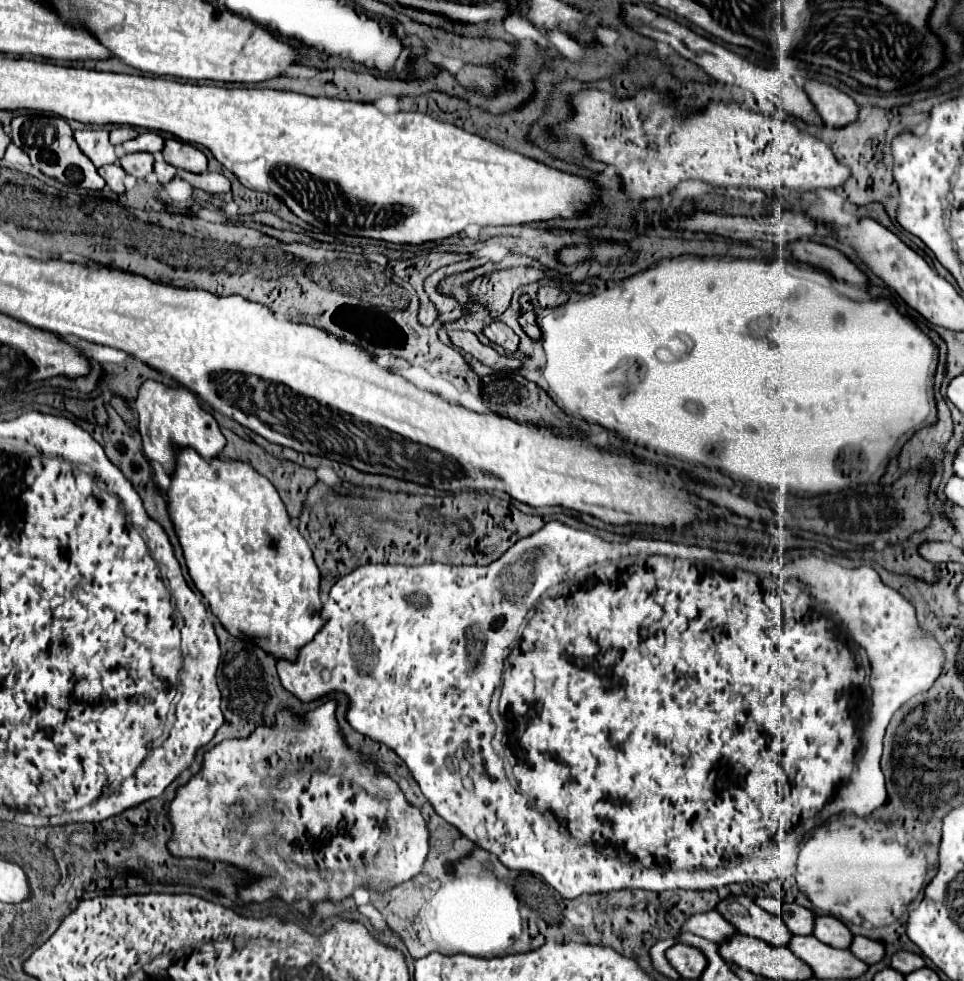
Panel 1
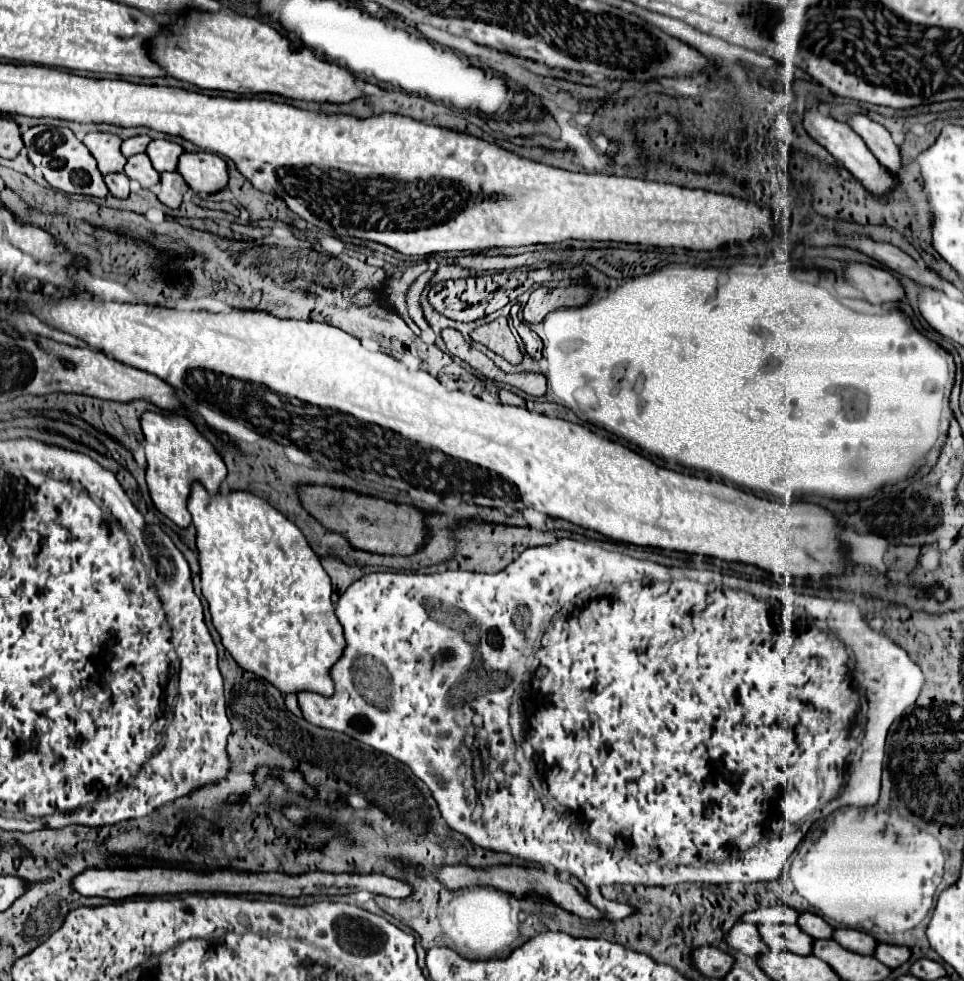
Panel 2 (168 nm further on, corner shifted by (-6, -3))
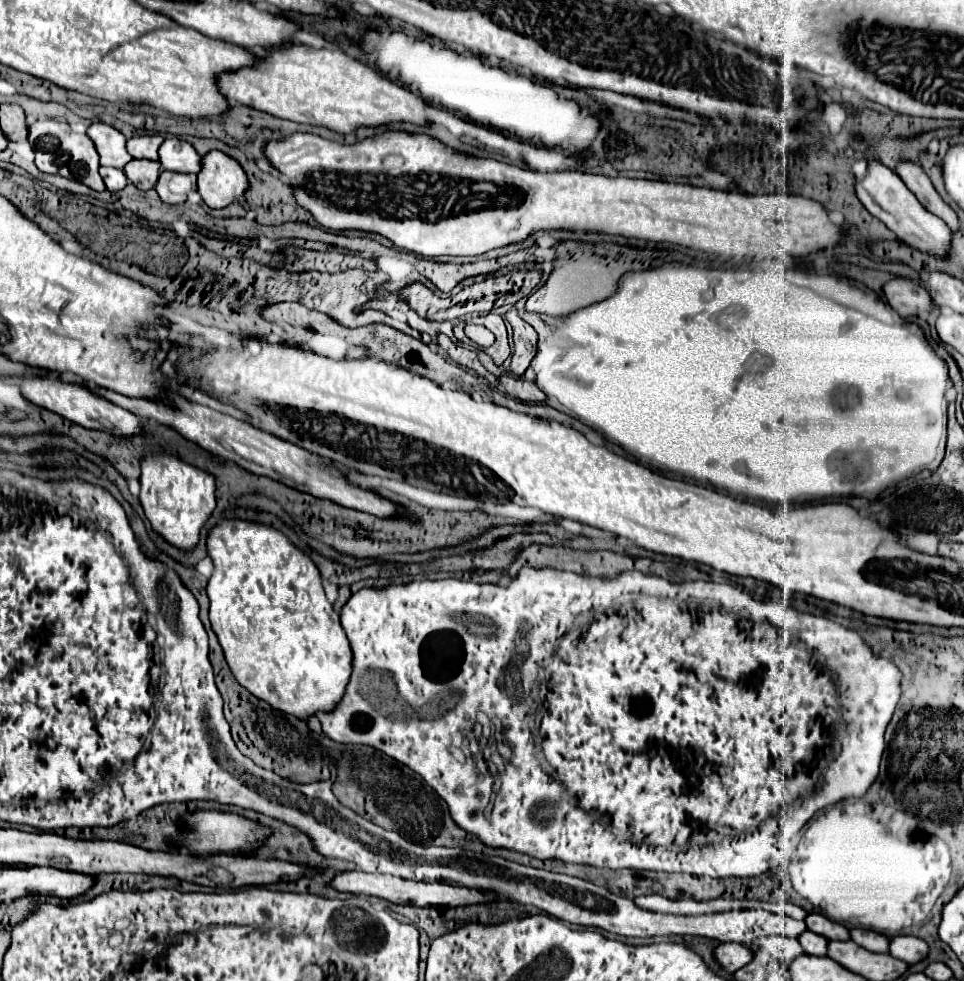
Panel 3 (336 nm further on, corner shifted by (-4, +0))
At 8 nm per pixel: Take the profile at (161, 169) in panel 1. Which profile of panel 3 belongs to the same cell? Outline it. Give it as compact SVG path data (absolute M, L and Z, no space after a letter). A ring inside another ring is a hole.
M161 171L155 189L165 203L183 203L189 191L195 189L195 181L197 181L197 175Z

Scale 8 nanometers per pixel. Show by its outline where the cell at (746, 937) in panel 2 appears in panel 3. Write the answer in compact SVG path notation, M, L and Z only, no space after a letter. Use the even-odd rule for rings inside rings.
M763 937L761 939L761 951L769 953L771 957L775 957L783 963L791 963L793 957L805 955L799 941L789 939L789 937Z

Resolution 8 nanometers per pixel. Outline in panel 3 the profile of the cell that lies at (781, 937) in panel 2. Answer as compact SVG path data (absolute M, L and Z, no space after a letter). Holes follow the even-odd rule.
M805 931L801 937L799 937L799 943L801 947L805 949L807 955L819 955L819 957L825 957L827 955L827 937L823 935L817 935L817 933L811 933L811 931Z

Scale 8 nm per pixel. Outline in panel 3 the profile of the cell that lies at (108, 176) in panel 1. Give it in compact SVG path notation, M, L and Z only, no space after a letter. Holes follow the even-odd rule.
M101 167L99 173L101 173L101 177L103 177L107 189L111 189L111 191L119 191L119 189L123 189L123 187L127 185L127 177L125 177L125 173L123 173L121 169Z

